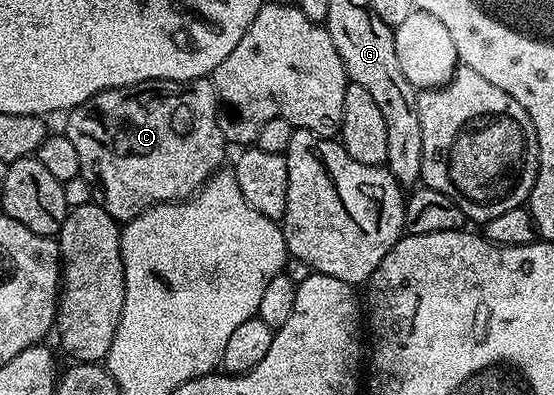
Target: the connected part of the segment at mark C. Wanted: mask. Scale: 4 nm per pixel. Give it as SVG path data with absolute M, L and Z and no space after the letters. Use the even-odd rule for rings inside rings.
M165 81L140 89L104 91L68 112L67 134L79 153L80 176L93 187L99 206L124 225L155 205L185 201L196 195L224 164L227 135L223 123L221 127L217 120L217 107L219 96L212 82L186 85Z

